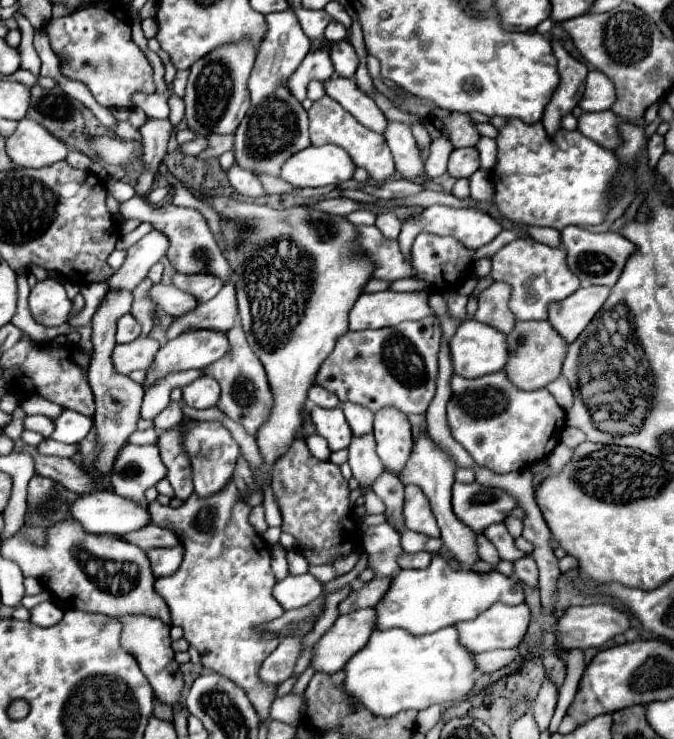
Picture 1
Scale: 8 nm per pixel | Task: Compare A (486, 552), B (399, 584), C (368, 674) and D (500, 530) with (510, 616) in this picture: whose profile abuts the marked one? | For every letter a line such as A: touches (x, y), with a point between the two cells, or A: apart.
A: apart
B: touches (488, 608)
C: touches (462, 642)
D: apart

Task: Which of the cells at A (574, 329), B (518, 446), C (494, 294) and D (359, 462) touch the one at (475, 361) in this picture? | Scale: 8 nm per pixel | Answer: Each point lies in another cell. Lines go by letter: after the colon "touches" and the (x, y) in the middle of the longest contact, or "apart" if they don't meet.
A: apart
B: touches (478, 376)
C: touches (490, 325)
D: apart

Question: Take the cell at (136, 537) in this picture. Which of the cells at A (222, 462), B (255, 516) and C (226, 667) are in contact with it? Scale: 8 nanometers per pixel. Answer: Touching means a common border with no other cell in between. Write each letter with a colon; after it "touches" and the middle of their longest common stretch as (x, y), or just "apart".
A: apart
B: apart
C: touches (167, 530)

